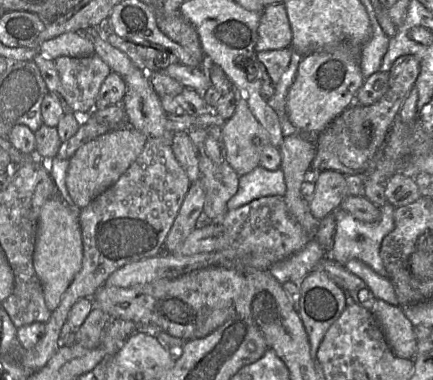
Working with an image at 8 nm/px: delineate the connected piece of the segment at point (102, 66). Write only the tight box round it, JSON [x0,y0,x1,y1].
[54,54,110,117]

